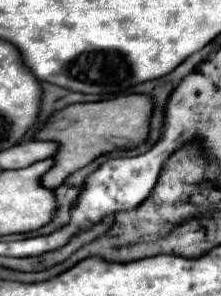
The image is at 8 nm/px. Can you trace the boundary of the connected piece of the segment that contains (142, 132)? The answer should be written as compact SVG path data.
M128 94L118 96L102 102L88 102L88 104L70 104L54 112L48 122L34 134L36 140L50 140L58 144L58 152L52 156L54 166L40 178L44 188L56 188L64 182L64 178L94 158L112 152L134 148L142 144L148 136L148 122L152 116L152 98L146 94Z

